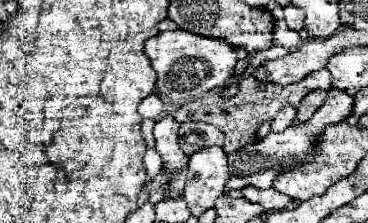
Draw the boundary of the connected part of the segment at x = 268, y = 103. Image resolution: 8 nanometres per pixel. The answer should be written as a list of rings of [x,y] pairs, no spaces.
[[[258,66],[250,76],[246,76],[238,84],[238,94],[236,96],[226,98],[226,96],[222,96],[218,92],[208,92],[198,100],[192,100],[192,102],[180,106],[174,112],[174,118],[178,122],[206,122],[206,124],[216,126],[226,136],[222,148],[224,148],[226,154],[230,154],[230,152],[246,146],[246,144],[254,144],[254,142],[264,138],[270,132],[270,122],[278,114],[278,110],[282,110],[284,106],[298,108],[300,100],[308,92],[312,92],[316,88],[328,90],[332,86],[330,84],[332,76],[330,76],[330,72],[326,68],[320,70],[320,72],[308,74],[302,82],[296,82],[296,84],[290,84],[290,86],[266,86],[266,90],[258,90],[258,82],[262,82],[262,78],[266,78],[266,70],[262,70],[262,66]]]

